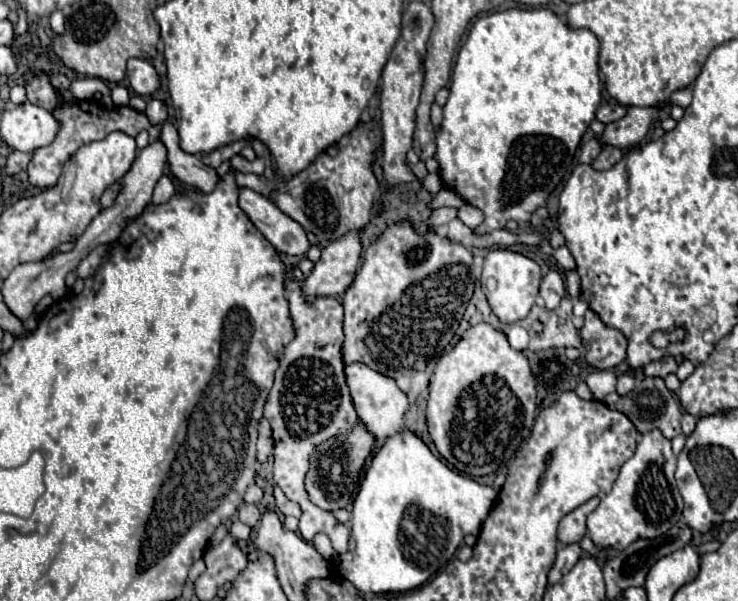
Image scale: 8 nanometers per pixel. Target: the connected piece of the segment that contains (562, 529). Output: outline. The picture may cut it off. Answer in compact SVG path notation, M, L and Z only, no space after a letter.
M592 497L578 509L570 511L558 525L558 541L568 545L568 543L578 543L586 535L586 517L598 507L600 499Z

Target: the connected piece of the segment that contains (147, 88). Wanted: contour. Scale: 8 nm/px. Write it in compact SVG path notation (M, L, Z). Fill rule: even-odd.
M130 59L126 77L130 81L130 87L142 97L150 97L160 87L158 73L154 65L148 63L146 59Z

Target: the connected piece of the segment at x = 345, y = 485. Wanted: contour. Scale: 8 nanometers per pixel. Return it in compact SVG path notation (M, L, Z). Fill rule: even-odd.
M356 421L348 433L342 433L318 445L310 455L310 469L306 473L306 493L310 501L324 511L344 509L358 487L364 461L370 457L374 445L376 437L364 427L362 421Z

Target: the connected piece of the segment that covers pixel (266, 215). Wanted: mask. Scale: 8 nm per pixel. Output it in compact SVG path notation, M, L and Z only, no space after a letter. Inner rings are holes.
M240 187L238 205L254 223L254 227L264 235L264 239L268 239L274 245L276 251L288 255L308 253L310 243L302 225L296 225L296 221L282 213L270 199L248 187Z

